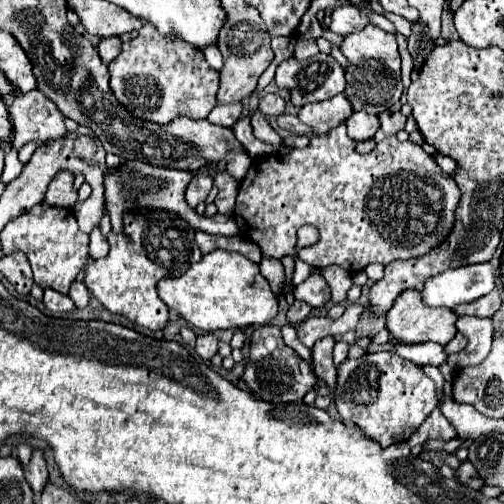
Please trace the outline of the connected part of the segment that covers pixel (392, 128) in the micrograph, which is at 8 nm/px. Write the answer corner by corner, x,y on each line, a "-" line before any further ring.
385,111
379,115
381,119
381,129
385,135
397,135
399,131
405,129
405,117
399,111

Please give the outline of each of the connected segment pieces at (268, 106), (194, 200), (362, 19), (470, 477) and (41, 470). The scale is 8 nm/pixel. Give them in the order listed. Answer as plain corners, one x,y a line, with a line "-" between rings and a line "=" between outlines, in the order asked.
269,93
269,95
265,95
261,101
259,101
259,111
265,115
265,117
269,117
269,115
281,115
283,113
283,109
285,109
285,101
277,95
277,93
=
205,173
197,175
195,181
191,181
191,185
187,187
187,203
191,207
197,207
199,203
205,203
211,187
213,187
213,179
211,177
207,177
=
339,7
331,13
331,25
329,29
337,35
349,35
349,33
355,33
355,31
361,31
365,25
367,25
367,17
357,11
355,7
=
469,461
461,463
461,467
459,467
457,473
455,473
455,479
457,479
461,485
469,487
469,489
481,489
481,487
485,485
483,479
479,477
479,473
475,471
475,467
473,467
=
33,451
31,463
25,467
25,479
31,485
33,493
41,495
41,491
47,485
47,465
45,465
45,459
43,459
41,451

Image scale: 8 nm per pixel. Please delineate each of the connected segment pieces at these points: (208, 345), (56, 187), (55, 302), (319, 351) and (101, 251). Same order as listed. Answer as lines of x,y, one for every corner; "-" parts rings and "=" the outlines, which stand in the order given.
201,333
195,343
195,351
203,359
211,359
217,353
217,337
213,333
=
61,171
49,183
45,193
45,201
57,207
73,207
77,201
77,193
73,189
73,175
69,171
=
47,289
45,291
43,303
45,303
45,307
49,311
55,311
55,313
65,313
65,311
75,309
75,303
71,301
71,297
63,295
63,293
55,293
55,289
=
323,337
323,341
317,341
313,347
313,367
315,375
325,379
329,387
337,385
337,369
333,365
333,337
=
97,227
97,229
91,233
89,253
91,253
93,259
101,259
101,257
107,255
107,251
109,251
109,247
107,247
107,239
101,235
101,231
99,231
99,227

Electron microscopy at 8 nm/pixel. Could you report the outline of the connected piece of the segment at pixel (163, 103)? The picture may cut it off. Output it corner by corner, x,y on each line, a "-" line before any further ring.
143,25
139,35
123,43
121,53
109,63
111,91
117,101
135,117
159,125
167,125
177,117
207,119
217,105
219,73
211,69
205,57
191,53
179,41
167,41
153,25

